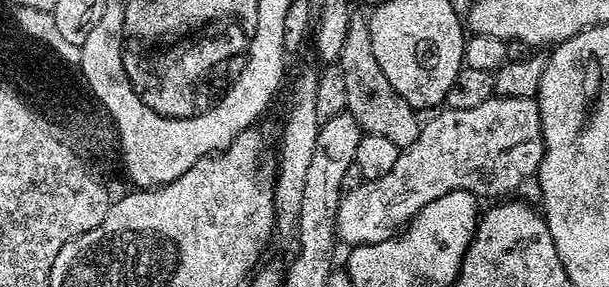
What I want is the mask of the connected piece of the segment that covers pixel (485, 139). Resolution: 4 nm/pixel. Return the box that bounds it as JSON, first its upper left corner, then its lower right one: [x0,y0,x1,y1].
[335,95,545,246]

